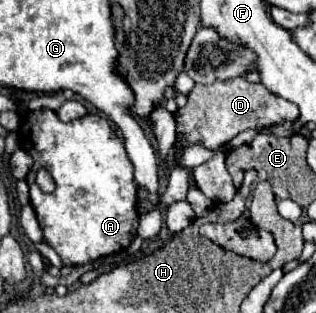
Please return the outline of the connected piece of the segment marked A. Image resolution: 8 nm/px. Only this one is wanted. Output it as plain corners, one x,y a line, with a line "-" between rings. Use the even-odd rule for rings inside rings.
53,110
29,112
19,126
19,144
21,148
27,148
27,152
31,152
35,160
27,176
27,184
31,188
31,206
37,214
45,242
55,248
63,266
89,264
97,258
117,254
129,248
129,244
137,236
139,226
139,212
135,208
137,184
133,180
133,164
129,164
125,146
104,116
87,114
71,122
61,122
57,120
57,114
53,114
-
41,168
45,168
57,184
53,194
45,194
35,182
37,170

